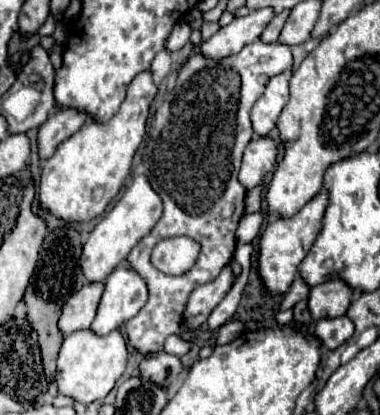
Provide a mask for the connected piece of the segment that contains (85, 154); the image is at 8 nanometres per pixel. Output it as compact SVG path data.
M149 69L141 71L131 81L119 111L109 121L99 123L89 119L77 133L73 133L73 137L65 139L53 157L43 161L39 183L41 205L65 221L91 221L101 215L131 171L131 161L143 141L149 105L155 95L157 85L153 83L153 73Z

